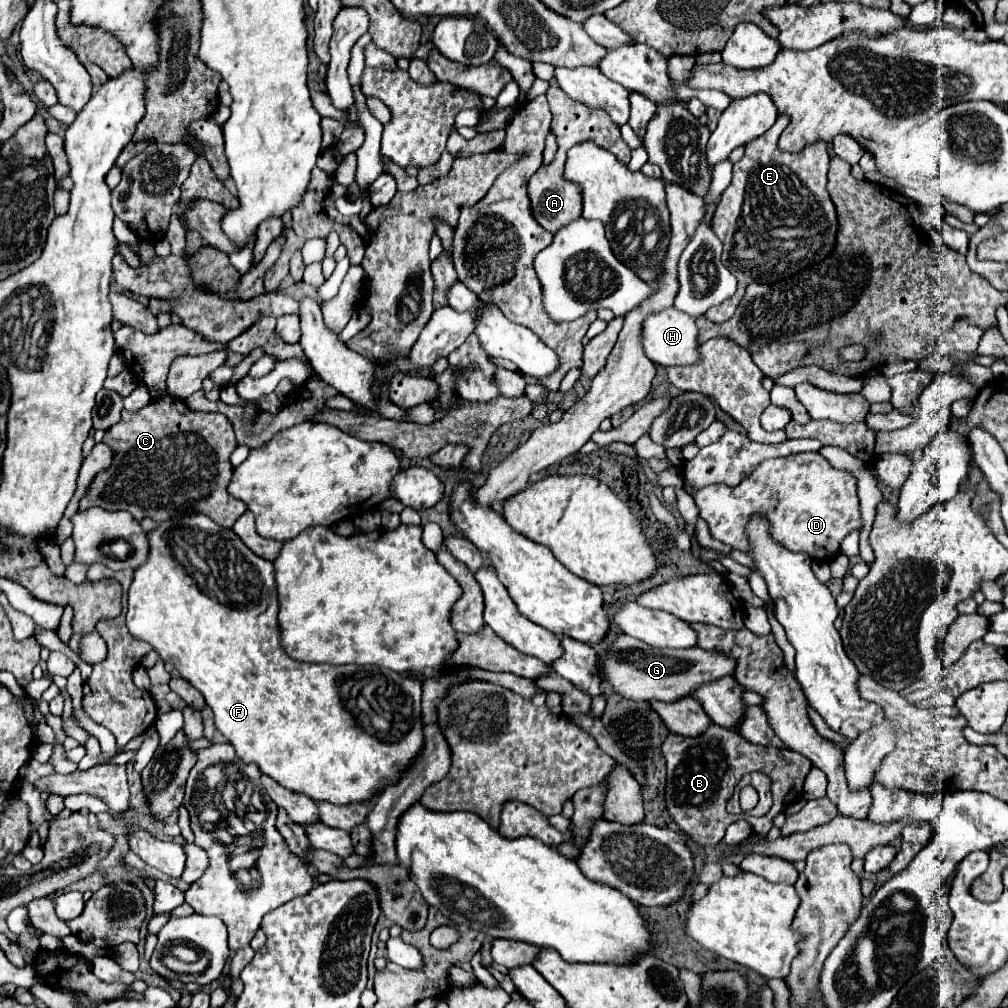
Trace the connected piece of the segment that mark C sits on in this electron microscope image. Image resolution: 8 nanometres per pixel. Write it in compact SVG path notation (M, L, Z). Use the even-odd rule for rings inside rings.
M172 395L158 397L150 405L140 409L138 413L130 413L124 409L122 421L118 421L114 427L106 431L104 443L116 451L114 463L108 471L96 475L88 493L80 501L80 511L88 507L100 507L106 511L128 511L138 521L144 517L150 517L152 511L168 511L168 517L162 517L162 519L176 519L176 517L184 517L192 513L204 513L206 517L210 517L212 521L216 521L218 525L226 529L232 529L236 519L246 511L246 505L240 499L230 497L226 491L234 471L230 463L230 455L238 447L238 443L232 431L232 423L220 413L192 413L184 401ZM162 477L164 479L168 477L168 487L162 487L158 483Z

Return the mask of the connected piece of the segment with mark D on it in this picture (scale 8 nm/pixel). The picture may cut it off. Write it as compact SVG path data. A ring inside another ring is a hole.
M802 453L802 455L788 455L778 459L762 461L752 473L744 475L738 487L728 485L708 485L704 489L686 489L692 495L700 517L708 523L710 535L734 549L750 553L750 541L746 533L746 525L754 515L764 517L770 521L770 535L776 543L784 545L794 553L804 553L812 561L830 561L840 553L842 539L852 533L852 529L862 529L860 517L860 501L856 495L856 477L848 471L834 469L820 453Z

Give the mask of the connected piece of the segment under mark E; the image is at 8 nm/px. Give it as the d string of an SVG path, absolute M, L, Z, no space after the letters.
M778 117L776 123L758 139L750 141L746 145L746 155L734 163L734 179L730 187L722 193L722 201L716 207L716 213L712 217L712 229L718 235L718 239L724 245L722 255L730 257L726 265L730 265L730 271L738 279L738 289L732 299L726 299L724 303L712 307L706 317L710 321L726 321L734 315L744 289L750 283L774 283L780 279L786 279L794 275L800 265L806 269L810 263L822 261L832 249L836 241L836 209L830 201L830 195L826 191L826 175L828 175L828 145L818 141L816 145L810 145L802 151L802 155L790 155L776 147L776 139L780 137L784 125L788 125L788 117Z

